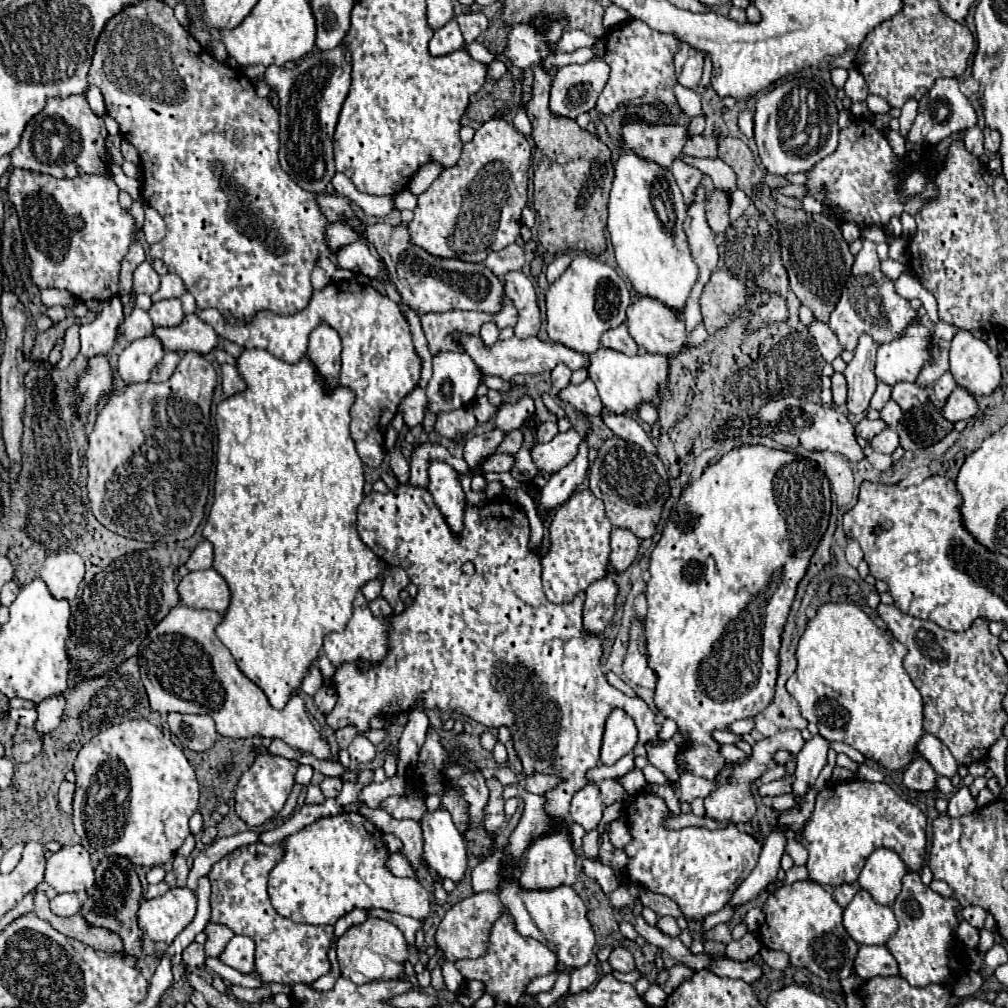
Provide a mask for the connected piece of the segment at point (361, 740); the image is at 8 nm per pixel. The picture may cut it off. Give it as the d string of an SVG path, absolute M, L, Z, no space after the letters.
M356 735L354 741L348 745L348 753L354 763L370 763L376 755L376 749L364 735Z

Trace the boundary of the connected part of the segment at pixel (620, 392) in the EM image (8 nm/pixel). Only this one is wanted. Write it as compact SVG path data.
M598 347L594 353L588 355L586 371L588 377L594 381L604 407L614 413L626 413L638 409L640 401L644 399L652 403L660 401L656 387L666 383L666 367L670 357L672 355L654 355L654 353L638 353L634 357L628 357L624 353L606 347Z

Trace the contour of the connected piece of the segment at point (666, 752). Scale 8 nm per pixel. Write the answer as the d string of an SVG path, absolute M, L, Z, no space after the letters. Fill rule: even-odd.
M680 729L676 731L676 735L666 741L664 745L650 745L646 743L648 749L648 761L658 767L668 779L678 781L678 771L676 771L676 755L678 749L682 749L682 741L686 741L686 733L682 733Z

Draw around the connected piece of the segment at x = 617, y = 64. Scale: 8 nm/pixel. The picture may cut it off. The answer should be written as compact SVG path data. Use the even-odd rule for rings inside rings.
M638 19L628 21L626 25L612 29L606 35L606 63L610 65L610 79L604 87L604 91L598 97L596 109L602 113L612 113L622 103L654 103L662 101L668 105L672 113L678 113L678 103L674 97L674 63L672 57L678 51L678 39L672 39L672 35L664 35L648 27L646 23L640 23Z

